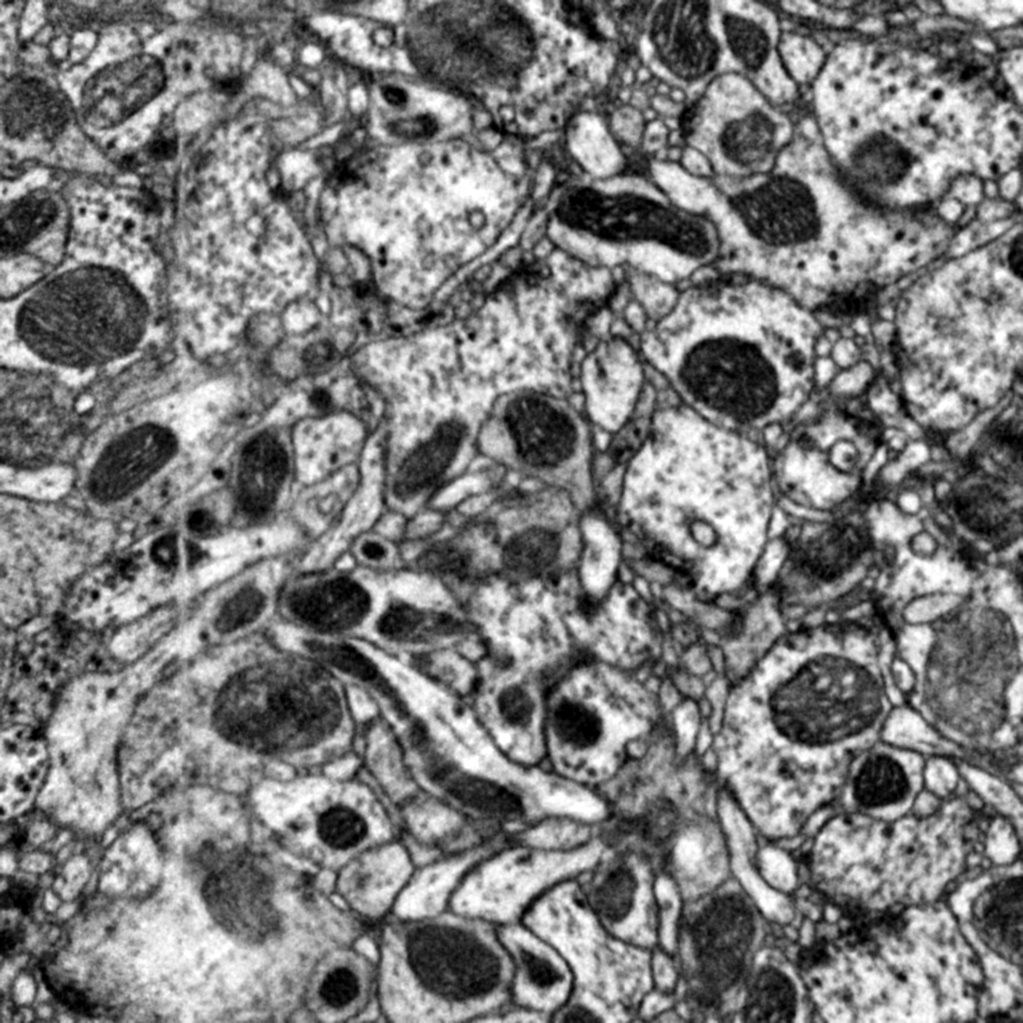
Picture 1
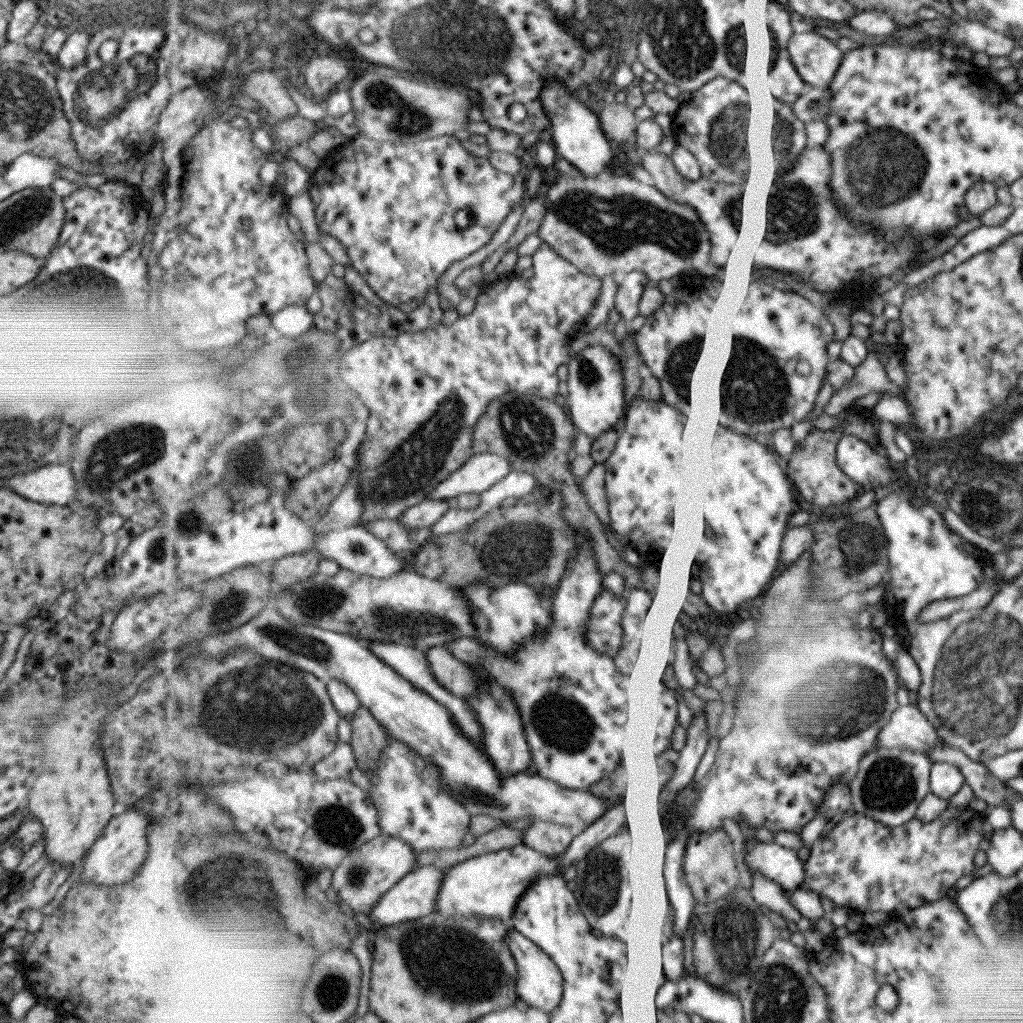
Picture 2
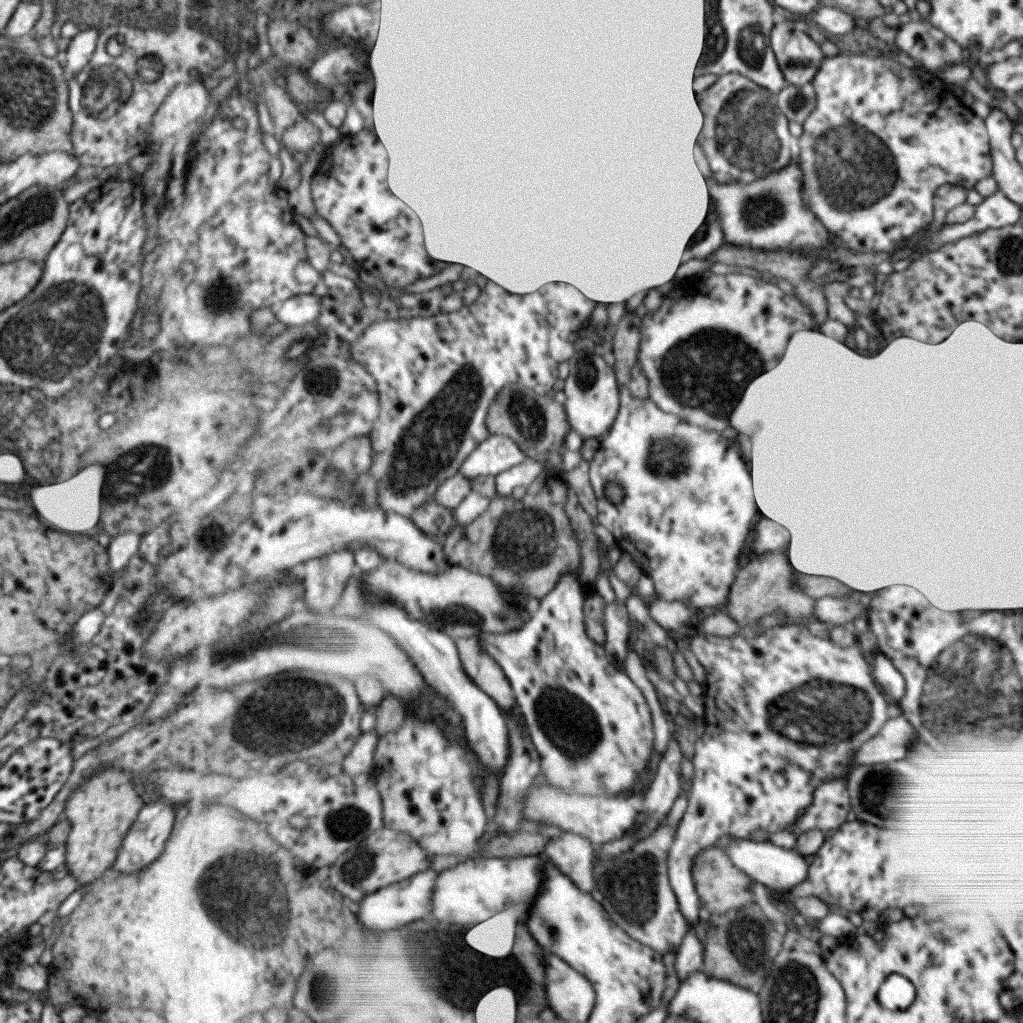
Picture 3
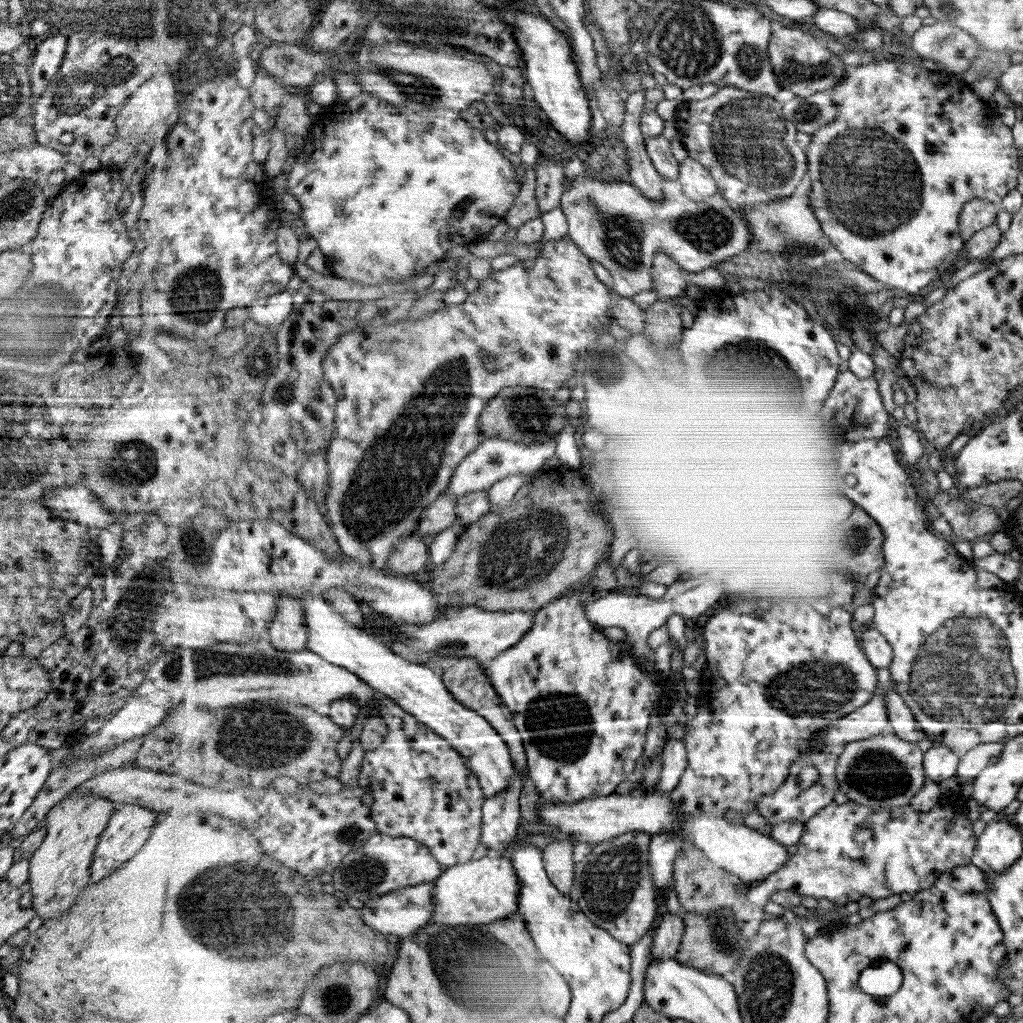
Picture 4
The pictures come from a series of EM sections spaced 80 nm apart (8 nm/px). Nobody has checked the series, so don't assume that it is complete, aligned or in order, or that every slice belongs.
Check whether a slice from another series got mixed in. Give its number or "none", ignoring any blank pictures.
none

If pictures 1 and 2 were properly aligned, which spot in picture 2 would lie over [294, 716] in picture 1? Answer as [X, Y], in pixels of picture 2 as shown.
[282, 715]

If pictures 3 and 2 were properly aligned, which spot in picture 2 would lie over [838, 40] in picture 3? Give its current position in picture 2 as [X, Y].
[865, 38]

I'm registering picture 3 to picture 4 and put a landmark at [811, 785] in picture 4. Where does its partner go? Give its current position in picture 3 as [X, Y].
[822, 805]

